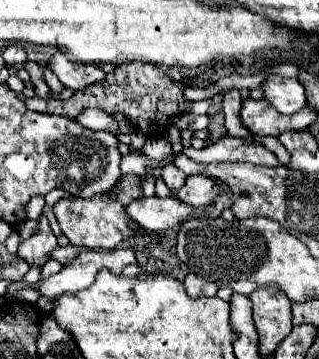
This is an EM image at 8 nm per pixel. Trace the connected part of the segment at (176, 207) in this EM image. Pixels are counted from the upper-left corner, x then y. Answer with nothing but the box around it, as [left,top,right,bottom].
[127,197,197,231]

